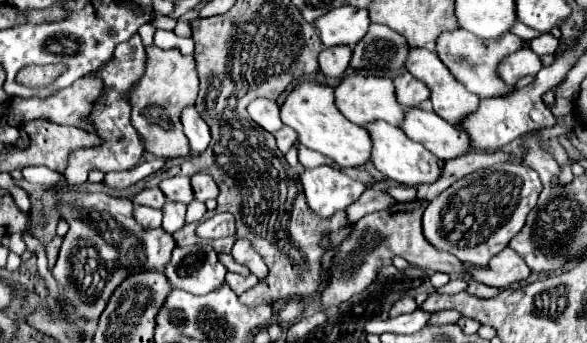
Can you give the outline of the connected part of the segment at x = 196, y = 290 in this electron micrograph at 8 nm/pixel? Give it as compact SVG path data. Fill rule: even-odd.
M207 244L175 246L163 274L169 278L173 288L191 294L207 294L225 282L227 268L217 260L215 250Z

